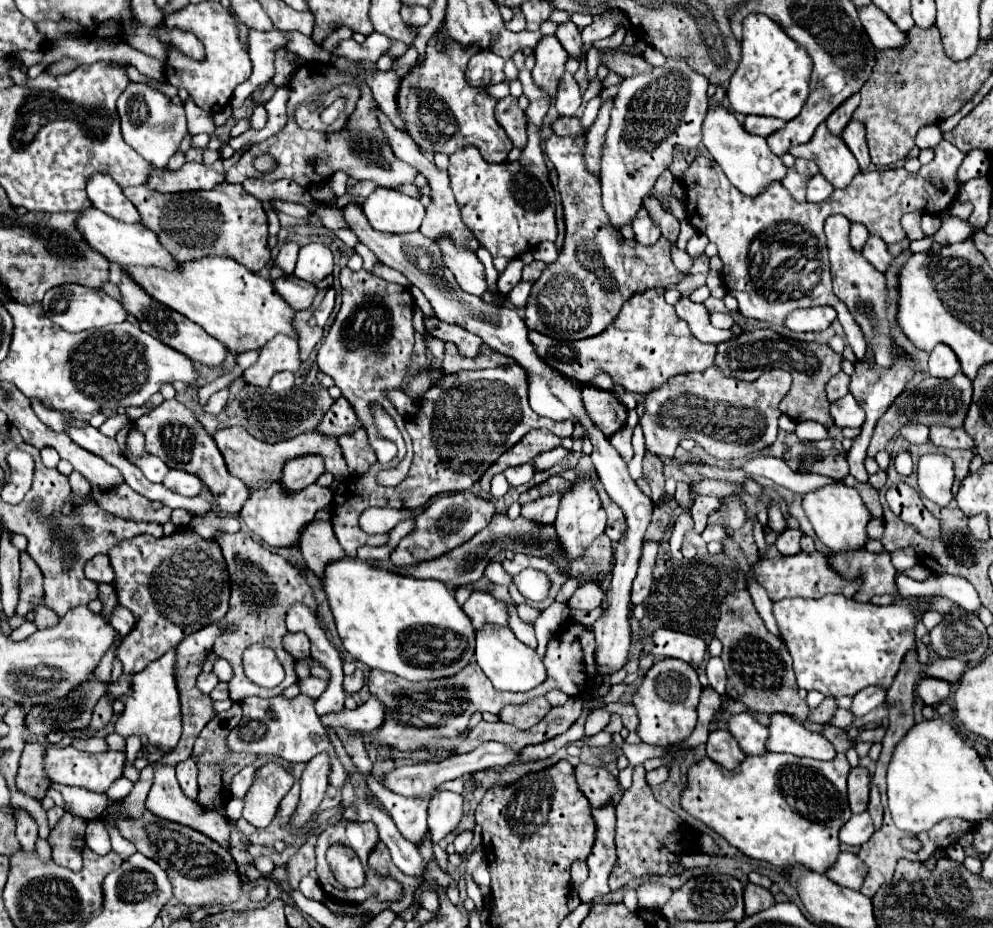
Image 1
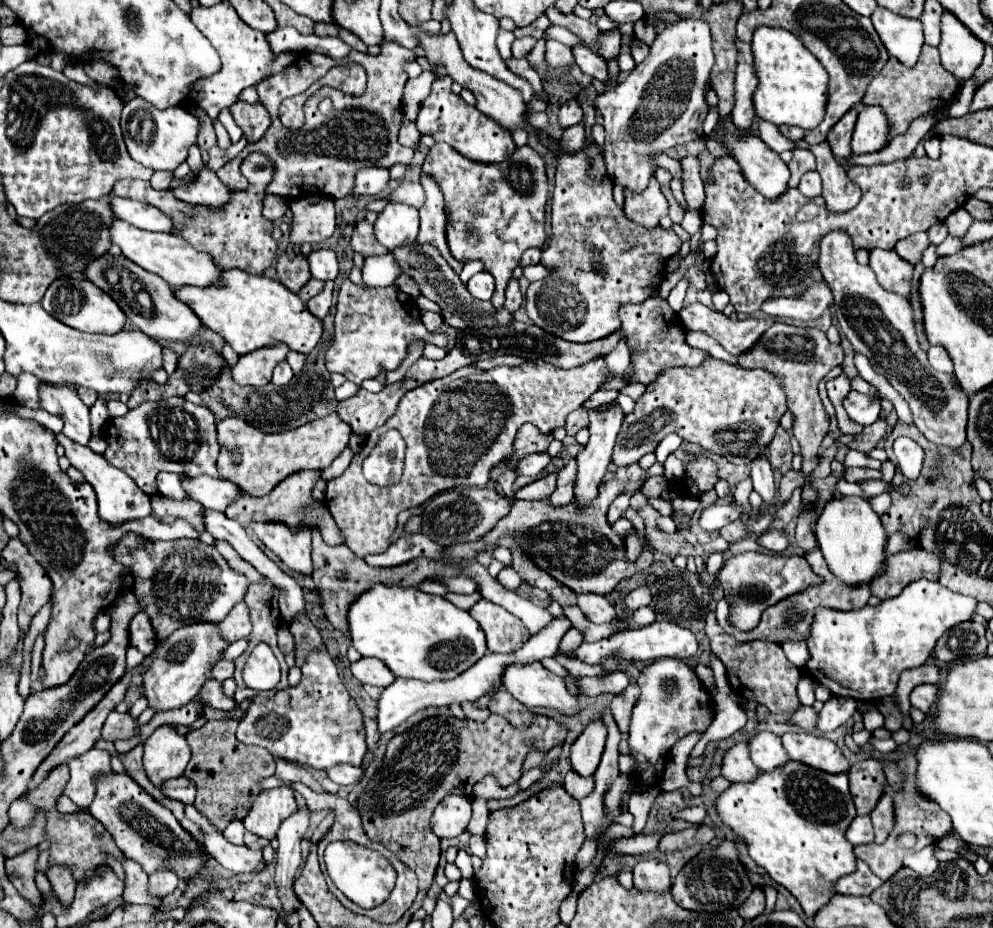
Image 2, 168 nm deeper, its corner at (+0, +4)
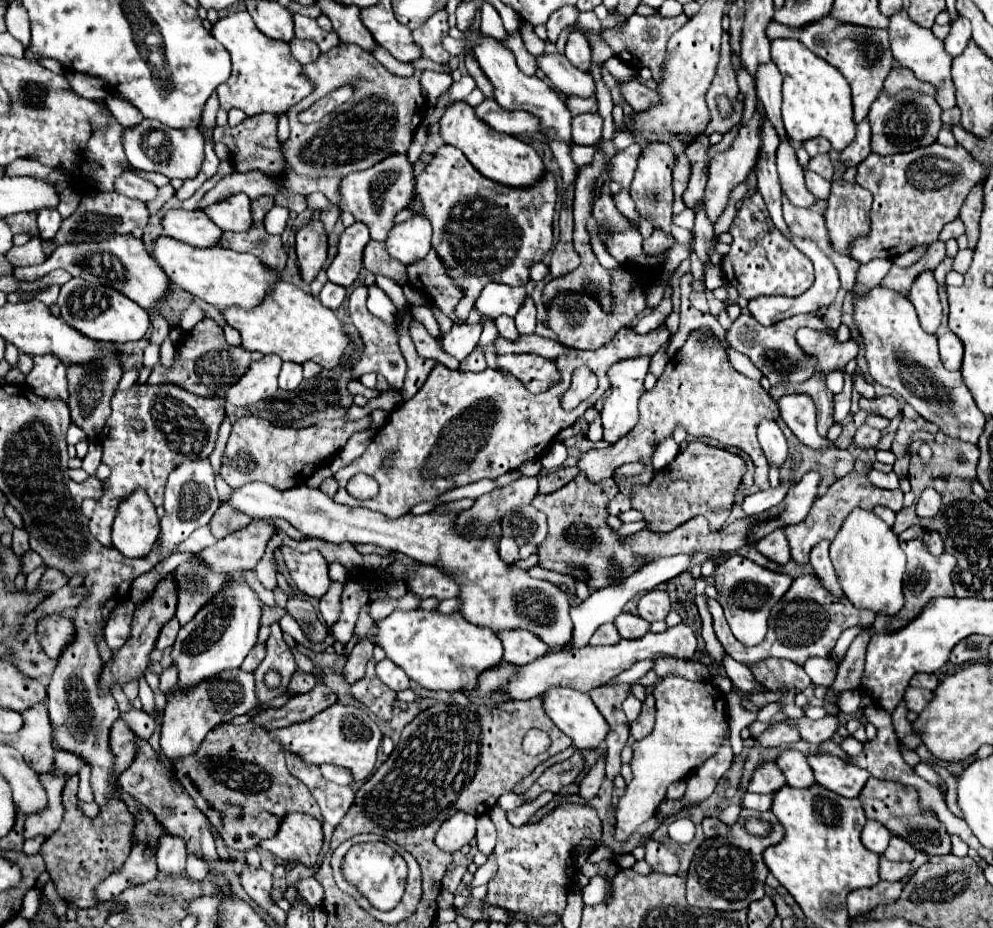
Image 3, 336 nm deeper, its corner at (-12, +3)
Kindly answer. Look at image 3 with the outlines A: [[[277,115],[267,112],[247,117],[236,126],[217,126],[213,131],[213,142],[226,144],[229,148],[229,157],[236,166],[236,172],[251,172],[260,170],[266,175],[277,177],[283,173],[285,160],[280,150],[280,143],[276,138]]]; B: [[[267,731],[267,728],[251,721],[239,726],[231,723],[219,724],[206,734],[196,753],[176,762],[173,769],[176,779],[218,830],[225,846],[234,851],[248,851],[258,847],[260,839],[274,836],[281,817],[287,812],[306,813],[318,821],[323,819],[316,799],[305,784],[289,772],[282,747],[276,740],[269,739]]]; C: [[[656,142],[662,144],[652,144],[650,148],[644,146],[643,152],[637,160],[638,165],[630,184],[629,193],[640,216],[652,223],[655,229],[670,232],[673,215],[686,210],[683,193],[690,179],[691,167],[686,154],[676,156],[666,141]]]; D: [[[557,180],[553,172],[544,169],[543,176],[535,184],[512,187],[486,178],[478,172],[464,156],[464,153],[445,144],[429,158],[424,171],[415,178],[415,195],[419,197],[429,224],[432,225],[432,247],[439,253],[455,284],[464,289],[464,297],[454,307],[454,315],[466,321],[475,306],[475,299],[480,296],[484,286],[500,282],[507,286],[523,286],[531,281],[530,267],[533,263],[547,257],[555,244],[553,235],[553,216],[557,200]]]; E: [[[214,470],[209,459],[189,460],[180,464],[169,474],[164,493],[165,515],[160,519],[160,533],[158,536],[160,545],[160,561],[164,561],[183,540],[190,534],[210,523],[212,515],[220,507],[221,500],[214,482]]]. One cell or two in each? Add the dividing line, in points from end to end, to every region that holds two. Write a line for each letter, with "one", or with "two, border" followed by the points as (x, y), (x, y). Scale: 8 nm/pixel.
A: one
B: one
C: two, border (677, 156), (673, 161), (670, 178), (672, 189), (671, 209), (673, 214)
D: one
E: one

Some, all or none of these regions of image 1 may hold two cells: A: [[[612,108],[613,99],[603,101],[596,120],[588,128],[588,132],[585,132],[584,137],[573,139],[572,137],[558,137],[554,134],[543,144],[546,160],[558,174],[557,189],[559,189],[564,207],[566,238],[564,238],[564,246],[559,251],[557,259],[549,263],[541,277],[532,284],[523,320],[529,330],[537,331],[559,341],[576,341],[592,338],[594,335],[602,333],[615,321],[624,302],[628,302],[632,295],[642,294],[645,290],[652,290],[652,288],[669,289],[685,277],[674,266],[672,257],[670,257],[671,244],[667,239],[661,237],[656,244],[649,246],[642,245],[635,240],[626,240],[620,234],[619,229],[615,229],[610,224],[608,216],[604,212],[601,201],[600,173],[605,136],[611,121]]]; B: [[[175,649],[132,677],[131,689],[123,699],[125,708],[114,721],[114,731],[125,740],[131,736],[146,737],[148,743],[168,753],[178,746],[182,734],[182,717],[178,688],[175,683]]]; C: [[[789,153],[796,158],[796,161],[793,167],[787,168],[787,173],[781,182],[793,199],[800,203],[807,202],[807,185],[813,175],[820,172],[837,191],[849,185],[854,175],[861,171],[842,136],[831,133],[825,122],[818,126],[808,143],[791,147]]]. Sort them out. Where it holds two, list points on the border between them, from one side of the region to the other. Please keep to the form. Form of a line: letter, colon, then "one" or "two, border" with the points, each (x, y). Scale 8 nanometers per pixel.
A: two, border (584, 136), (582, 157), (585, 168), (599, 178)
B: one
C: two, border (796, 158), (810, 159), (819, 171)

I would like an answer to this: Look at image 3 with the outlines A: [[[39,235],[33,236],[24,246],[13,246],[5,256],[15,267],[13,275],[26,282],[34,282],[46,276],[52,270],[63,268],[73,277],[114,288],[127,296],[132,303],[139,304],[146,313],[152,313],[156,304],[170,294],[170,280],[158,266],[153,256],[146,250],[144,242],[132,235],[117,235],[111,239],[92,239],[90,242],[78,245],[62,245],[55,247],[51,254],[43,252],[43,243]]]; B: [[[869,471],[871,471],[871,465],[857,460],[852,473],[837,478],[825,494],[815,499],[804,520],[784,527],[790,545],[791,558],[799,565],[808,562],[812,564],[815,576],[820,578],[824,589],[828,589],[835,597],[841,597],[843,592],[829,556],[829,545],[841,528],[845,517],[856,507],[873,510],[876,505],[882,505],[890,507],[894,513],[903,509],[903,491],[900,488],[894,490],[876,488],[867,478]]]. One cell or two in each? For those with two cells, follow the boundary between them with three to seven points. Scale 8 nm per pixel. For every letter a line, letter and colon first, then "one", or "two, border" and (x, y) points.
A: two, border (47, 256), (40, 263), (15, 267)
B: two, border (830, 541), (825, 538), (820, 540), (809, 551), (809, 561)

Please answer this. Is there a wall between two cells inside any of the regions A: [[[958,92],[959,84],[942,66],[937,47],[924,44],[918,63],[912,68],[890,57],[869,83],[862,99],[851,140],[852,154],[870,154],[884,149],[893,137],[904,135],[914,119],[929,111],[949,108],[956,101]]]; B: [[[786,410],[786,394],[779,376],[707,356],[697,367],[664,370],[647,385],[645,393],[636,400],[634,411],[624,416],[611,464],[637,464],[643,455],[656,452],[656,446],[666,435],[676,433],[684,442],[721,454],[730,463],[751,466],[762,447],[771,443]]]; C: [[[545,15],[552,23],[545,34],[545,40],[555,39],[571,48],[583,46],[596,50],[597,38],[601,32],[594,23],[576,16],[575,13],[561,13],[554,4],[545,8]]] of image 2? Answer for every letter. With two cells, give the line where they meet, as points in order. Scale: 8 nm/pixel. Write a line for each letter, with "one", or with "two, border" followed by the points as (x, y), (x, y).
A: two, border (862, 105), (876, 104), (882, 109), (889, 122), (889, 139)
B: one
C: two, border (552, 26), (559, 25), (567, 28), (579, 36), (587, 46)

